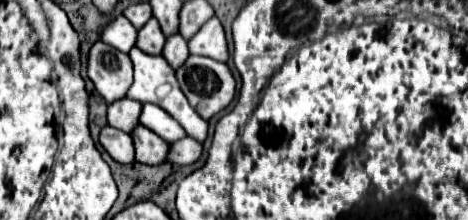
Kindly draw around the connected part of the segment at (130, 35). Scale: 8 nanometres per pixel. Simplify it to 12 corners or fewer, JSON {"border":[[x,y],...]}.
{"border":[[125,16],[101,28],[103,42],[129,52],[137,38],[135,26]]}

